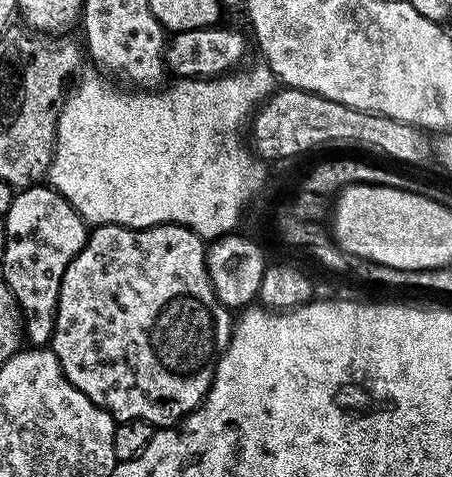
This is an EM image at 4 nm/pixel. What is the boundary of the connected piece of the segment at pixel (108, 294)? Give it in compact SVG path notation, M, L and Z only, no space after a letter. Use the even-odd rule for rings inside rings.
M165 222L162 226L149 226L133 230L127 226L94 226L86 235L84 248L68 264L64 272L64 280L60 284L60 296L56 308L56 324L54 334L50 338L49 349L54 351L56 360L60 360L60 368L64 376L92 404L104 408L115 423L126 421L146 421L155 428L170 428L181 423L186 415L191 414L196 407L206 398L210 391L210 385L214 379L214 368L220 357L220 351L230 347L230 335L234 333L234 322L231 311L217 299L216 292L212 288L212 280L209 279L206 267L207 243L187 226L176 226L173 222Z

